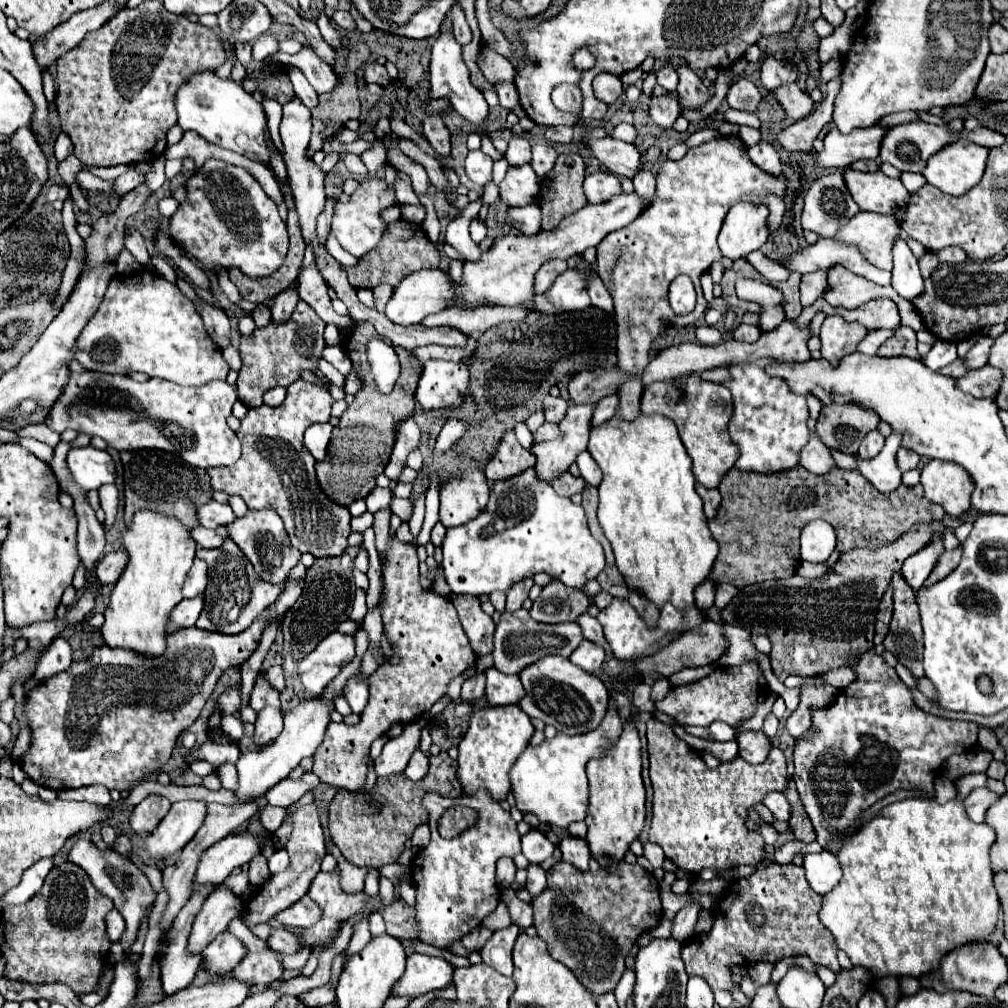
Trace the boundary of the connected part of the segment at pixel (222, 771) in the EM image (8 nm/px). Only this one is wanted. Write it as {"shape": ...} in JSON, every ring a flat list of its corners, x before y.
{"shape":[[233,764,219,766,217,774,219,774,219,778,221,778,223,788,227,788,227,790,235,790,235,786,237,786,237,770,235,770]]}

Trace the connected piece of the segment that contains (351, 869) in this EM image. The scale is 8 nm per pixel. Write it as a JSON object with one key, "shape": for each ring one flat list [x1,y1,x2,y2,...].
{"shape":[[333,846,331,848,333,856,337,858,339,866,341,866,341,888,349,894,355,894,355,892,361,892,363,890,363,882,365,882,365,876,369,872,369,868,359,868,359,866,351,866,351,862,347,862,341,852]]}

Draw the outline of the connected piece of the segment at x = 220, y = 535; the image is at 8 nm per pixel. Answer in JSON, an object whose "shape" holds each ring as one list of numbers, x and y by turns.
{"shape":[[197,526,191,532,191,536,193,536,193,540,197,542,199,548,217,548,229,538,229,534,227,534,227,530,223,526,219,526,217,530,207,530,203,526]]}

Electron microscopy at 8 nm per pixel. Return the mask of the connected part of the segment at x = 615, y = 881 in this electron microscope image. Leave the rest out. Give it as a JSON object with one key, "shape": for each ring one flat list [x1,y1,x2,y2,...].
{"shape":[[591,860,591,870,581,872,573,868,569,862,555,862,551,870,547,870,547,888,541,896,537,896,533,902,533,918,535,928,541,940,545,940,549,954,565,964,577,978,583,982,583,986,591,994,607,994,613,992,621,974,625,972,625,958,629,950,633,948,635,940,643,934,655,928,661,920,661,900,655,884,655,876,647,870,643,870,639,864,627,864,627,862,615,862,607,870,599,866,599,862]]}

